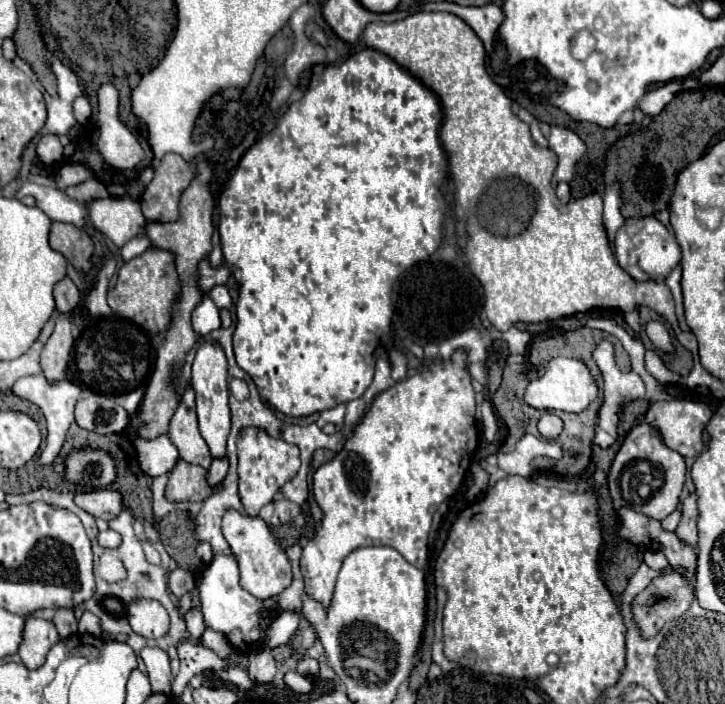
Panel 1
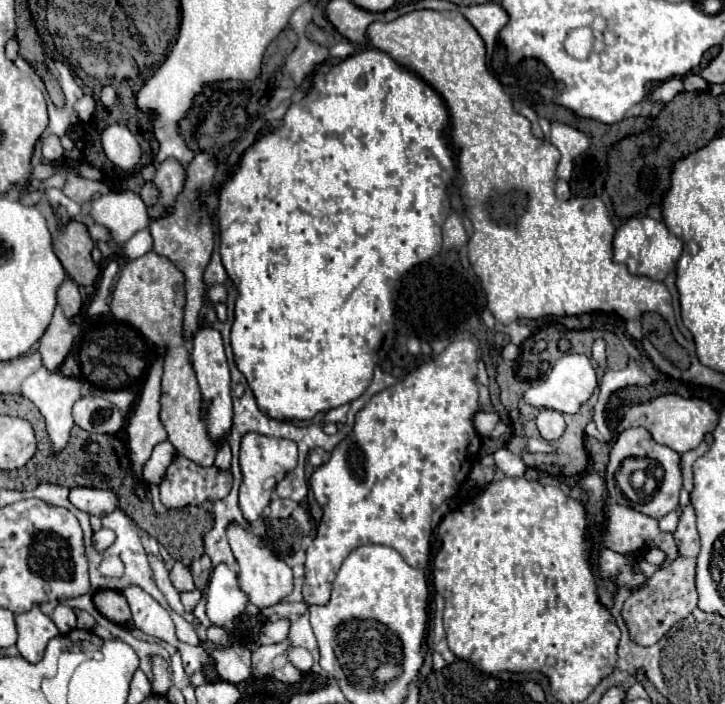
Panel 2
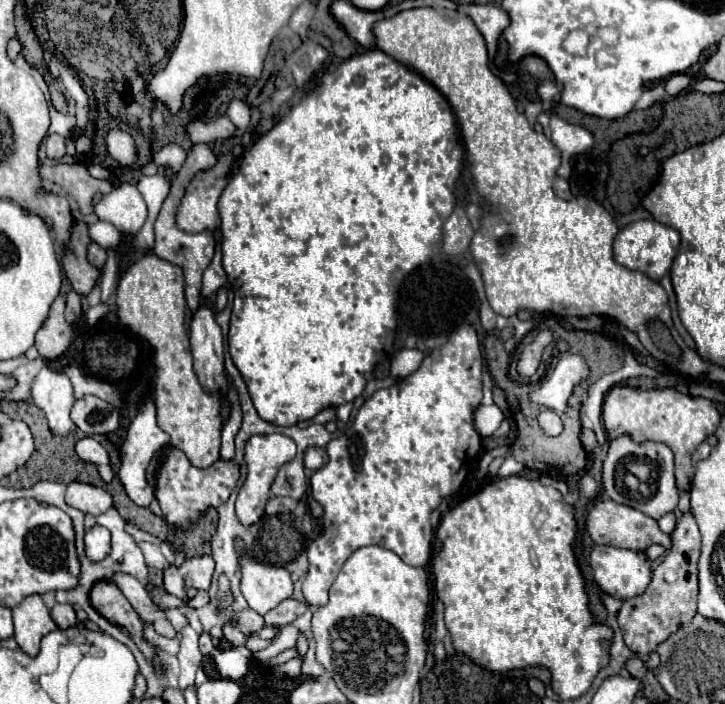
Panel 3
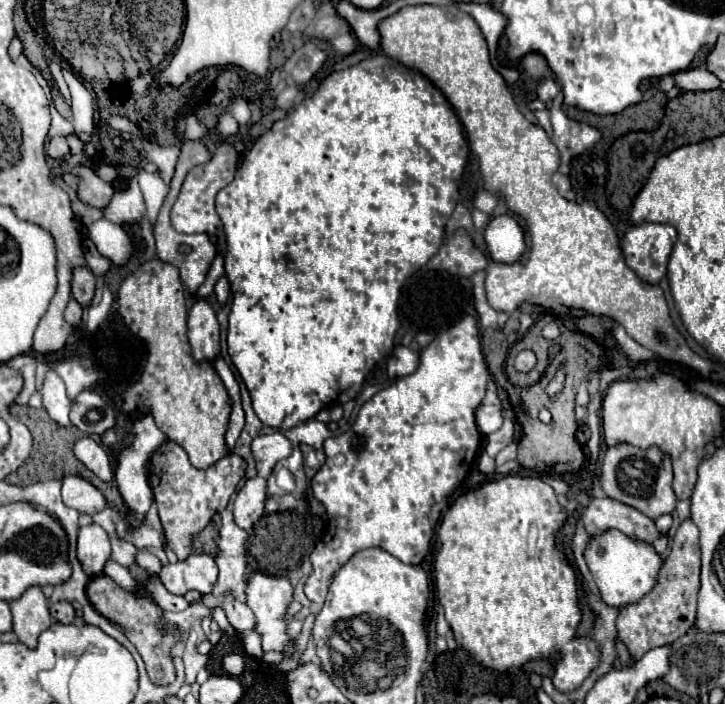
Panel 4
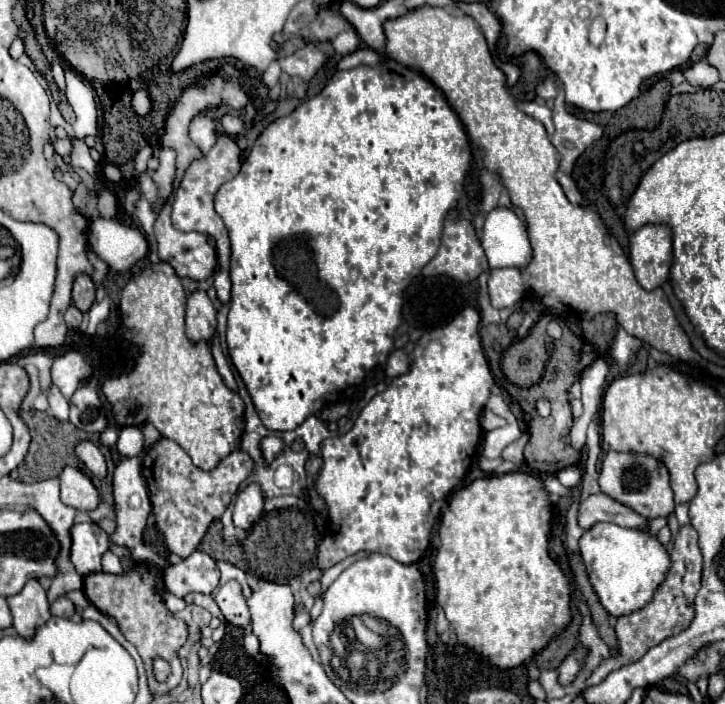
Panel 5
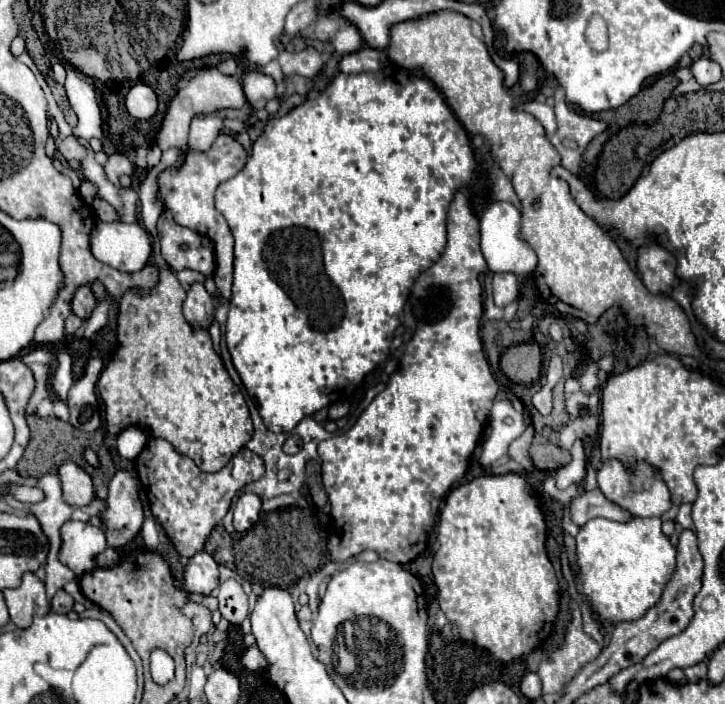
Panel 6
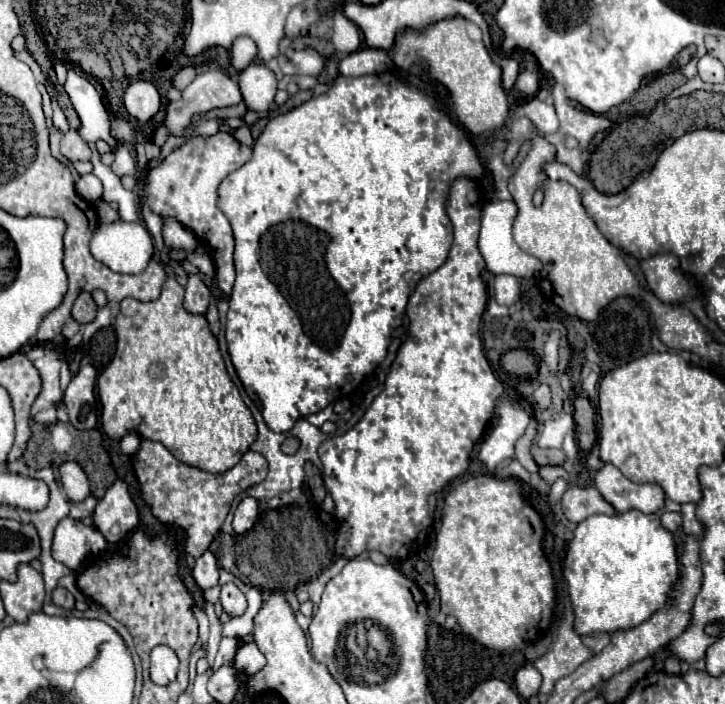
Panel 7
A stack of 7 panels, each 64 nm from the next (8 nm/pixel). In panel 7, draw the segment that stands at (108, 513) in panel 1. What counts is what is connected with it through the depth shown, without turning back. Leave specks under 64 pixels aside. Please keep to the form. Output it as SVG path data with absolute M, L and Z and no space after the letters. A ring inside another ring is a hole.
M64 462L58 468L60 482L70 502L80 502L90 494L90 484L84 470L76 462Z

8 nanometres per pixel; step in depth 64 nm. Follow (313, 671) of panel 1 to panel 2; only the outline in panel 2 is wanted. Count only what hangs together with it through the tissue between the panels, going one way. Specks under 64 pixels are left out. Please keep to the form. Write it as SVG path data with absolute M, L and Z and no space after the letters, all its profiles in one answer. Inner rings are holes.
M300 646L290 648L290 650L286 652L286 658L288 658L288 662L292 662L300 672L308 672L310 666L312 666L312 656L310 656L310 652L306 652L306 648L300 648Z

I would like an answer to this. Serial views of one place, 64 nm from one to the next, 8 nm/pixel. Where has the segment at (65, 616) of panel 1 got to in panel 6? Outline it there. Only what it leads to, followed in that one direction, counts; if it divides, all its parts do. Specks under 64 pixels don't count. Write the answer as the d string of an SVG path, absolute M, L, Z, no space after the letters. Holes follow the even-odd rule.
M60 590L60 592L56 592L56 596L52 598L50 606L52 606L52 612L58 612L58 614L68 614L68 612L72 610L72 606L74 606L74 600L72 600L72 596L70 596L68 592Z

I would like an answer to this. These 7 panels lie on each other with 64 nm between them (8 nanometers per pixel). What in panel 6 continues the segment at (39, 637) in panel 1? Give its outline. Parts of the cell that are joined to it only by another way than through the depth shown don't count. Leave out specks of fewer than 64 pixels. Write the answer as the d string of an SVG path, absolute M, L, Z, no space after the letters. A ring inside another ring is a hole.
M26 572L18 588L4 588L2 594L10 618L18 628L28 628L34 616L44 616L50 610L44 584L38 580L34 572Z

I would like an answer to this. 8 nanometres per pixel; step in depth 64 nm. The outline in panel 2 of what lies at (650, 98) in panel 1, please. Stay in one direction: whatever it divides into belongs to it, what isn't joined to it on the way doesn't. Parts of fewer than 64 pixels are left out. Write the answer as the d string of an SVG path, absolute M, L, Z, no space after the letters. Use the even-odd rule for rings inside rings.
M674 76L672 80L666 80L666 82L662 82L654 92L652 92L652 100L660 100L660 102L670 102L676 94L680 94L684 88L682 88L684 84L682 84L682 78L678 78L678 76Z

